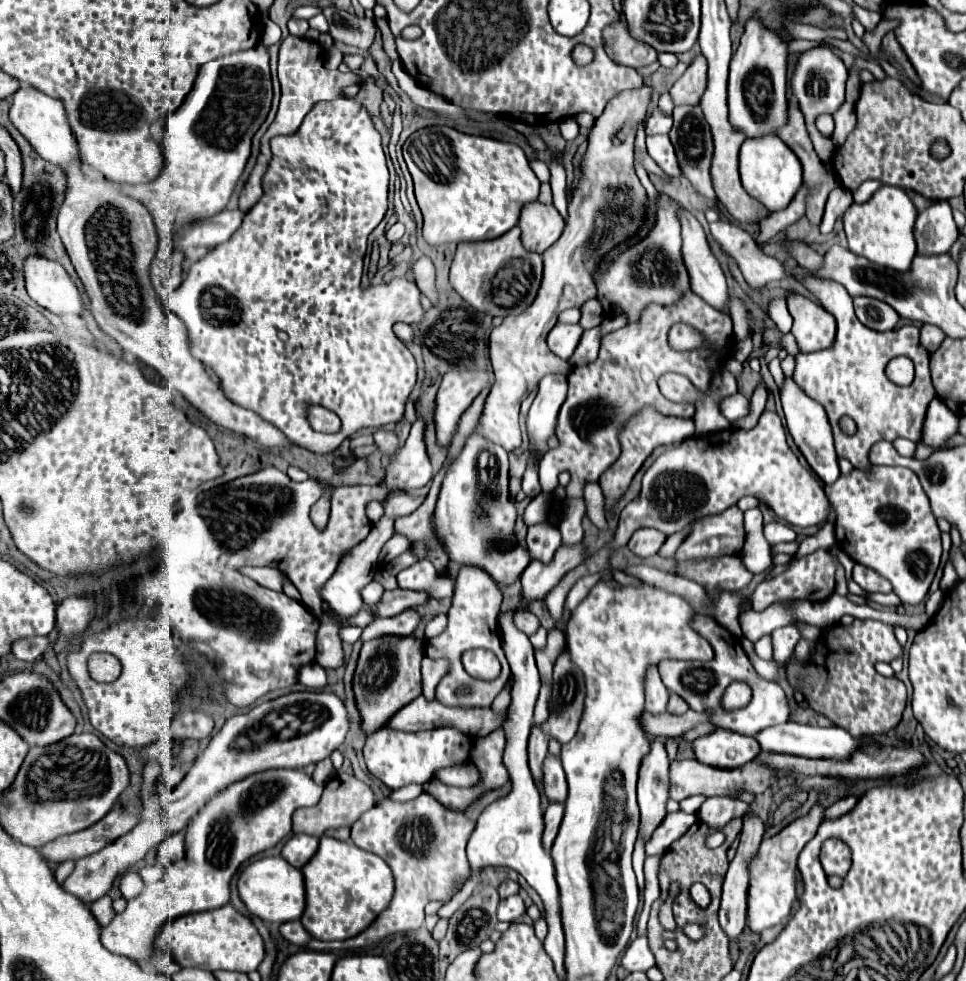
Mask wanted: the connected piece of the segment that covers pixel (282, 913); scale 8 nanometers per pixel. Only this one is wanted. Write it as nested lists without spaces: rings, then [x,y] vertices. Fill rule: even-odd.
[[[267,856],[261,858],[253,864],[249,864],[243,874],[239,876],[239,896],[249,908],[251,914],[259,916],[265,922],[289,922],[289,920],[299,920],[301,914],[305,912],[305,882],[303,874],[299,868],[291,866],[285,858],[281,856]]]

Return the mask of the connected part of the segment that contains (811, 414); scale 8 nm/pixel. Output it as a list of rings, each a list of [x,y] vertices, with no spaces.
[[[785,376],[783,378],[783,384],[779,388],[781,392],[781,404],[783,404],[783,410],[785,410],[785,420],[787,420],[787,428],[797,444],[797,448],[801,450],[801,454],[805,456],[807,464],[811,466],[811,470],[825,482],[825,484],[833,484],[841,472],[839,472],[839,464],[837,464],[837,454],[835,454],[835,448],[833,448],[833,436],[831,436],[831,426],[829,426],[829,420],[827,420],[827,414],[825,414],[825,408],[809,398],[799,386],[797,382],[791,378],[791,376]]]

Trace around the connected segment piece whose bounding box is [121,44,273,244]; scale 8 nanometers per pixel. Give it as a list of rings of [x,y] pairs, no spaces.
[[[257,44],[255,48],[249,48],[249,50],[227,54],[223,58],[215,58],[199,68],[197,80],[191,90],[191,108],[181,106],[177,112],[169,114],[167,130],[163,138],[165,168],[161,176],[147,184],[121,186],[125,194],[149,206],[149,212],[153,214],[161,242],[167,244],[179,224],[213,216],[227,206],[243,174],[247,158],[251,154],[251,138],[255,136],[255,132],[259,130],[259,126],[265,122],[269,114],[271,98],[273,98],[273,90],[271,90],[271,76],[269,76],[269,54],[263,44]]]

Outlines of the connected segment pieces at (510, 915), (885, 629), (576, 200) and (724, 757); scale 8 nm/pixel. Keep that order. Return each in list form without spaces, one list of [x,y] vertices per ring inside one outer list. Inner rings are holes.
[[[519,894],[501,900],[499,910],[497,910],[497,918],[501,922],[515,922],[521,914],[525,914],[525,904],[523,904],[523,898]]]
[[[855,620],[851,626],[835,624],[825,636],[821,636],[821,642],[825,642],[825,646],[821,646],[821,654],[817,654],[813,662],[787,670],[789,684],[803,690],[813,710],[821,712],[851,734],[885,734],[897,726],[907,702],[905,684],[899,678],[885,678],[875,670],[875,662],[891,662],[905,654],[893,628],[881,622]]]
[[[641,86],[635,90],[623,90],[609,100],[605,112],[595,120],[589,134],[589,148],[581,162],[581,182],[573,188],[569,204],[569,216],[561,238],[543,254],[545,270],[543,282],[535,302],[519,316],[503,318],[501,326],[491,330],[489,358],[495,372],[493,388],[485,400],[485,408],[479,420],[479,434],[513,452],[521,446],[519,430],[519,406],[525,396],[537,388],[545,374],[569,372],[571,366],[557,358],[545,344],[549,330],[555,326],[561,310],[579,308],[589,298],[595,298],[593,274],[597,262],[605,252],[617,246],[627,236],[635,234],[641,226],[647,210],[647,194],[633,168],[633,142],[639,124],[645,120],[647,106],[651,102],[653,88]]]
[[[717,728],[715,732],[697,738],[693,742],[693,750],[699,762],[717,768],[737,768],[755,760],[761,746],[755,738]]]

